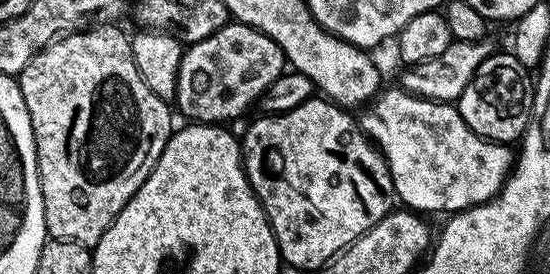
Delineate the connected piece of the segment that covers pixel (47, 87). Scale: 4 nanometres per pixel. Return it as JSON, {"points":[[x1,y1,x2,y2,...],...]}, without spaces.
{"points":[[116,24,98,25,96,29,84,29,81,33,68,33,66,37,58,37,19,75,19,84,23,103,27,103,27,115,31,115,31,131,35,139,35,151,37,152,37,170,39,171,39,183,43,191,43,211,45,212,45,232,55,241,74,241,86,247,92,247,99,243,103,231,111,227,111,223,123,211,123,207,139,191,139,187,151,175,159,155,163,155,163,147,167,147,170,137,175,132,173,117,169,114,170,106,147,83,143,83,143,75,139,75,139,67,135,67,133,56,131,55,130,34,117,29]]}

